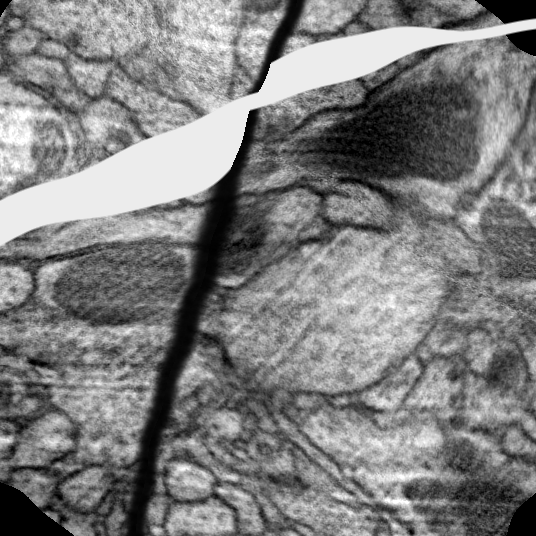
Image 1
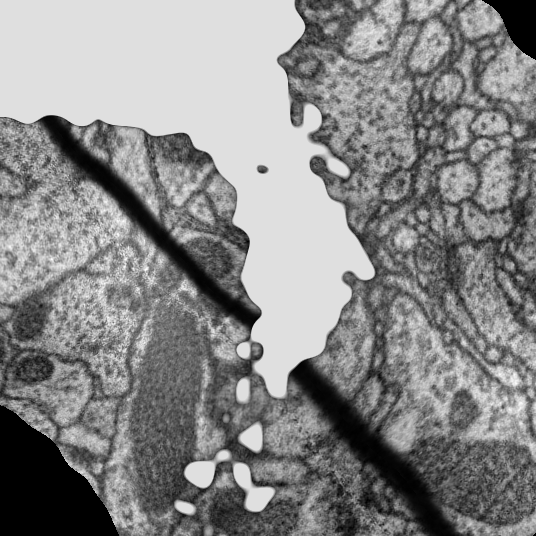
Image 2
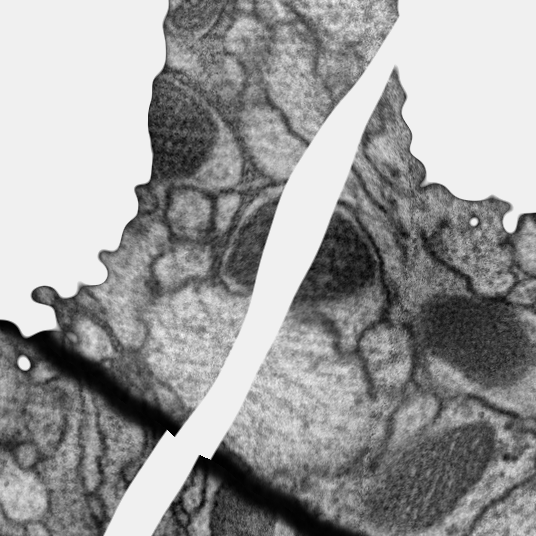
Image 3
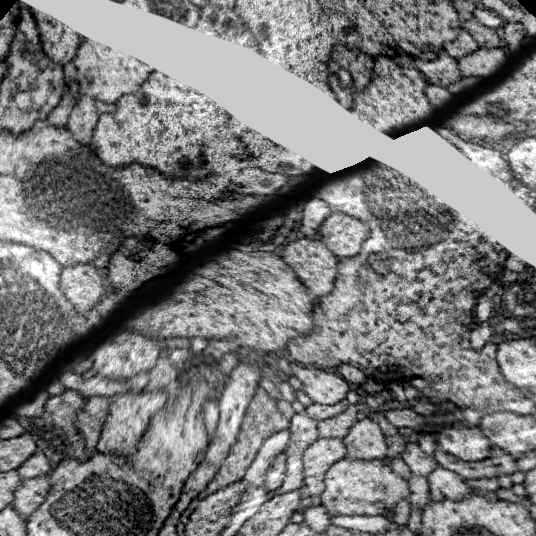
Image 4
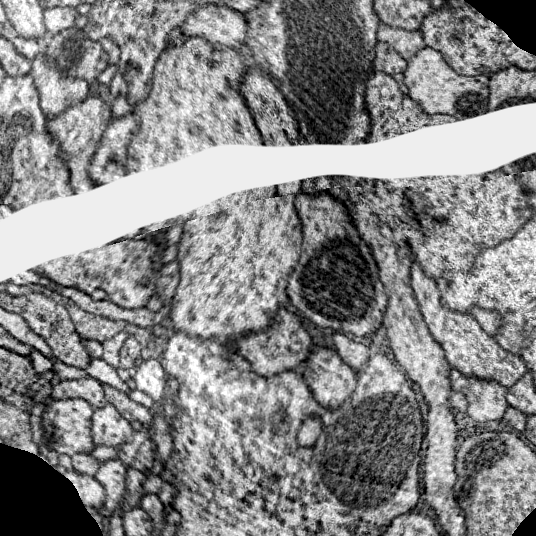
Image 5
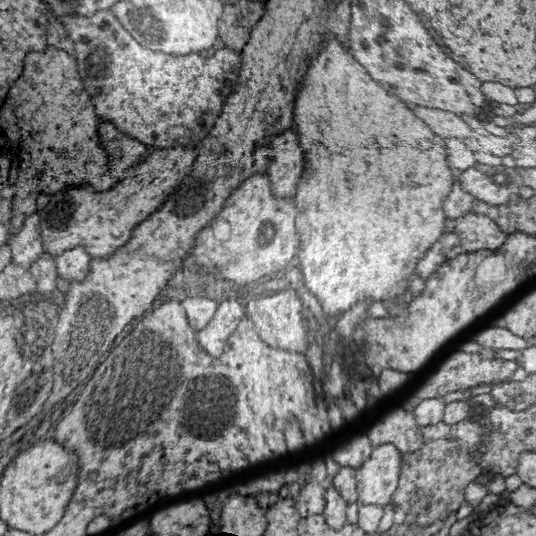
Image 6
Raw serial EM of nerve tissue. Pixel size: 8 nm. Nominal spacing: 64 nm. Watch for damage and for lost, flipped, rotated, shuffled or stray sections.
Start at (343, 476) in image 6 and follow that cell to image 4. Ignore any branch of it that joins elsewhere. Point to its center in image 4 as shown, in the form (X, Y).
(420, 496)

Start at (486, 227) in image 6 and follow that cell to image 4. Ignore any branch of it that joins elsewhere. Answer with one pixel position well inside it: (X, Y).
(124, 427)

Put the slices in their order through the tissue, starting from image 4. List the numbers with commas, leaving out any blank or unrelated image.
4, 3, 5, 1, 2, 6

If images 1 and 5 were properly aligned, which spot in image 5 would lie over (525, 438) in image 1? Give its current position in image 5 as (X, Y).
(17, 53)

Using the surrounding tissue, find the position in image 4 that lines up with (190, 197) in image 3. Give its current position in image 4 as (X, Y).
(352, 223)

